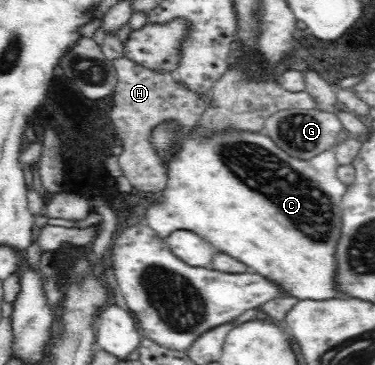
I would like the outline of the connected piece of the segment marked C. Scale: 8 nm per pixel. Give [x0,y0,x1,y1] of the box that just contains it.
[145,119,348,300]

